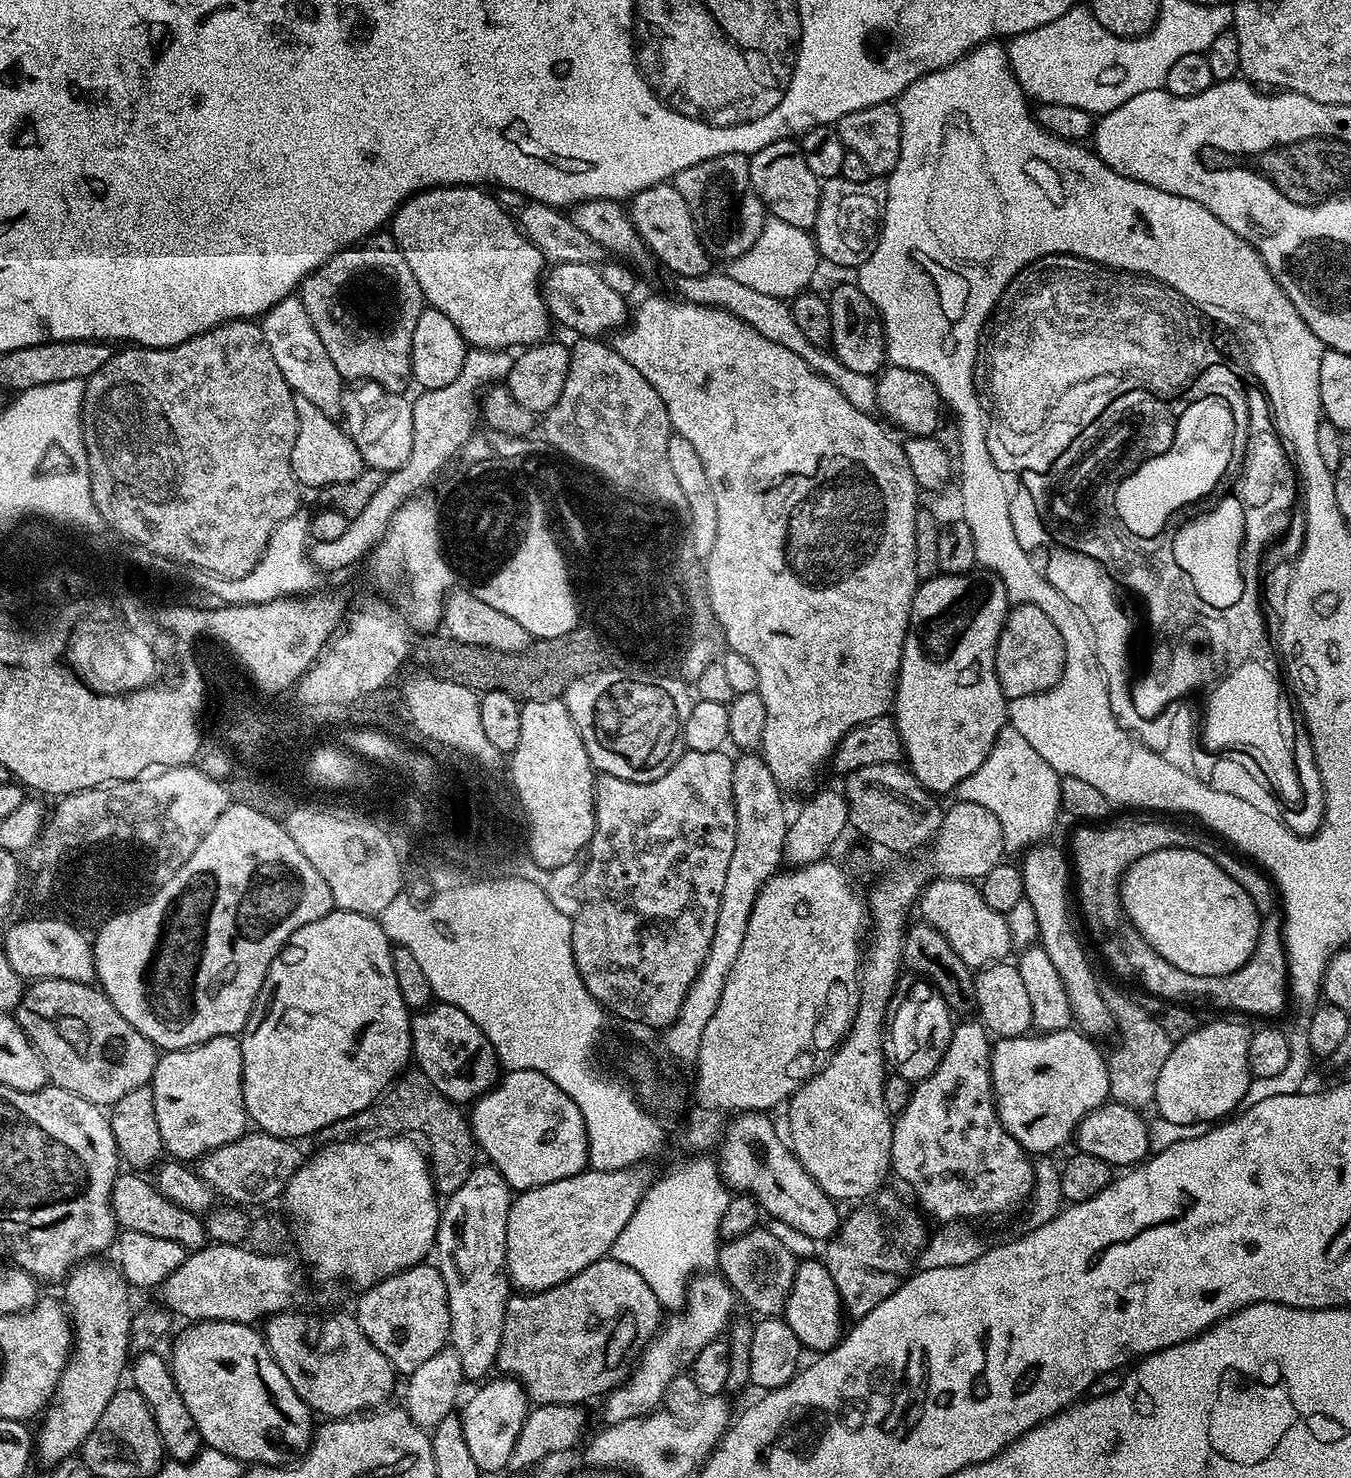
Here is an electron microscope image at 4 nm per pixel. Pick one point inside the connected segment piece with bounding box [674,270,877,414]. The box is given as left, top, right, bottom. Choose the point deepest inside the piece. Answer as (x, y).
(773, 318)

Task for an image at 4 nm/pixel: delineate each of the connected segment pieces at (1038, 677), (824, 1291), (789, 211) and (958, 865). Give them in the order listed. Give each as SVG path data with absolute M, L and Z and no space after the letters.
M1017 604L1009 611L996 651L996 673L1007 701L1050 690L1062 678L1066 662L1062 634L1058 634L1058 626L1038 606Z
M804 1258L797 1263L794 1274L794 1286L790 1290L790 1298L784 1307L782 1318L798 1334L798 1342L812 1354L829 1352L846 1331L846 1313L840 1301L838 1286L834 1286L834 1278L830 1278L830 1270L826 1270L823 1259Z
M795 139L779 140L770 142L770 146L762 146L762 150L748 156L748 165L750 182L771 219L790 222L790 226L805 230L815 229L822 181L810 171L810 166L806 166L806 158Z
M960 800L951 809L945 811L944 821L936 831L936 838L931 845L932 860L941 877L950 880L971 880L980 882L990 870L1005 859L1004 835L1002 826L998 826L998 818L986 810L986 806L978 806L978 802Z

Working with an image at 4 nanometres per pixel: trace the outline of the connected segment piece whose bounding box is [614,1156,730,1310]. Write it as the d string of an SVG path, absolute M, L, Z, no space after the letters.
M697 1157L698 1160L688 1160L681 1168L668 1172L657 1179L649 1187L646 1195L640 1199L640 1205L632 1215L632 1224L645 1224L652 1228L652 1252L620 1252L614 1259L630 1266L630 1270L638 1270L642 1278L646 1278L646 1286L654 1290L661 1309L680 1310L688 1303L688 1286L697 1274L707 1273L718 1264L718 1241L720 1240L720 1223L722 1214L726 1214L726 1206L730 1199L730 1189L720 1177L720 1169L715 1159Z

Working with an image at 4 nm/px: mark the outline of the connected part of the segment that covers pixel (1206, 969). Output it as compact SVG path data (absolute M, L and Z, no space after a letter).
M1159 848L1138 858L1120 881L1120 901L1138 934L1186 974L1237 972L1260 941L1262 917L1250 894L1218 862L1193 848Z

